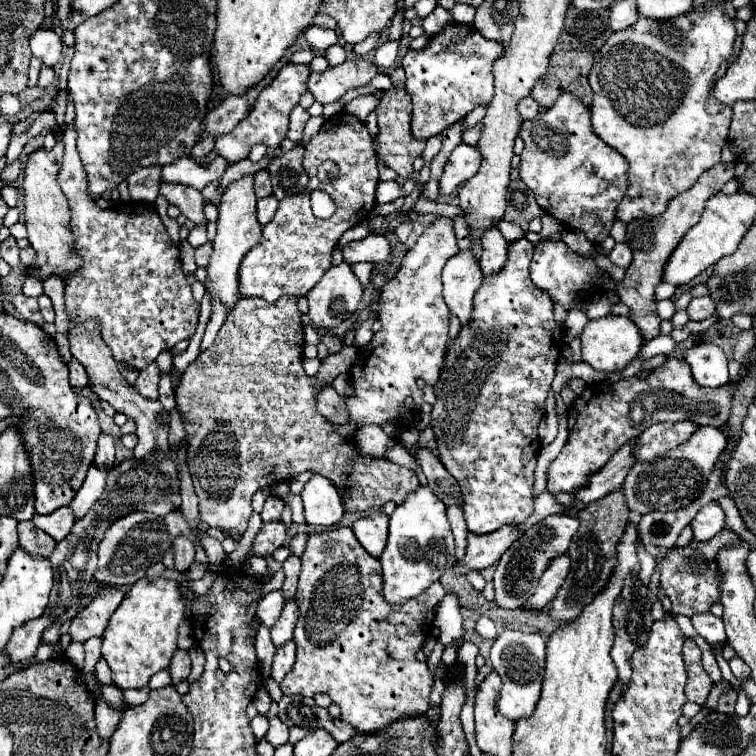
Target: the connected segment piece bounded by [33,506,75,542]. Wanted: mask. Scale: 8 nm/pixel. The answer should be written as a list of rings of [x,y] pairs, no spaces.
[[[63,506],[63,508],[59,508],[59,510],[51,512],[51,514],[45,514],[45,516],[35,514],[35,516],[33,516],[33,524],[35,524],[39,530],[47,532],[49,536],[57,538],[57,542],[59,542],[59,540],[63,540],[63,538],[69,534],[69,530],[71,530],[71,526],[75,524],[75,520],[73,520],[71,508],[69,508],[69,506]]]

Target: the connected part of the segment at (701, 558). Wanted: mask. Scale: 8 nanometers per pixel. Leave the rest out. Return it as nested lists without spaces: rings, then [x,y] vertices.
[[[723,528],[715,538],[707,542],[695,542],[691,540],[687,546],[677,548],[671,546],[661,558],[659,558],[659,568],[661,568],[661,588],[665,596],[673,602],[671,614],[685,614],[685,616],[695,616],[701,612],[707,612],[715,602],[721,598],[721,580],[723,574],[719,564],[717,564],[717,554],[723,548],[731,548],[741,540],[741,536],[729,528]]]

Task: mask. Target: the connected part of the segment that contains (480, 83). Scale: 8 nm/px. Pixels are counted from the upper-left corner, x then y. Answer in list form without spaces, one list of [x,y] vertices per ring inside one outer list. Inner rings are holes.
[[[455,24],[431,38],[423,50],[409,50],[403,56],[407,74],[405,90],[413,100],[411,130],[417,140],[441,134],[459,118],[465,118],[475,106],[489,104],[493,98],[493,62],[501,56],[501,44],[481,38],[469,24]]]

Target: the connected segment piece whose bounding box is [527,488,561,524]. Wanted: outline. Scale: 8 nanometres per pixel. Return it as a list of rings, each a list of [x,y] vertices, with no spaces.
[[[545,488],[537,498],[535,498],[535,512],[531,514],[531,518],[527,518],[529,524],[535,524],[539,522],[541,518],[549,516],[549,514],[559,514],[561,512],[561,506],[557,504],[555,496]]]

